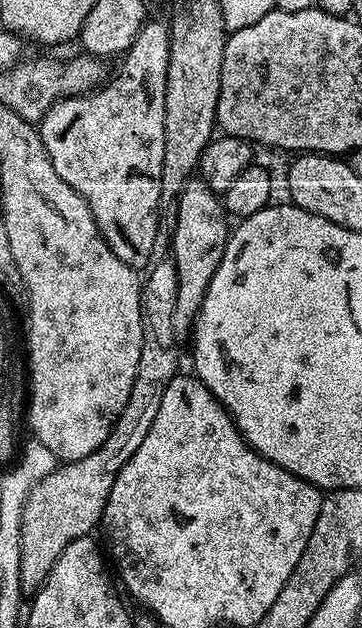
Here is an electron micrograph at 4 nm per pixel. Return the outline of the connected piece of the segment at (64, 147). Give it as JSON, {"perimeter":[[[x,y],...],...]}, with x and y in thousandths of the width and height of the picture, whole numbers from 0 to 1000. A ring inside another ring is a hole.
{"perimeter":[[[420,29],[398,37],[367,72],[337,89],[329,121],[235,151],[166,158],[122,180],[105,197],[108,217],[146,256],[146,269],[246,326],[268,352],[268,365],[290,377],[301,396],[376,428],[403,427],[412,403],[423,403],[423,384],[434,384],[439,363],[439,315],[445,314],[445,275],[456,256],[456,142],[461,140],[461,99],[472,51],[464,38]]]}

